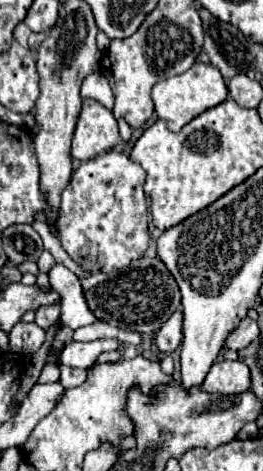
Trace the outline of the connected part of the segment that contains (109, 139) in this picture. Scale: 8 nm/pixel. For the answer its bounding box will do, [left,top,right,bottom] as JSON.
[71,100,121,160]

